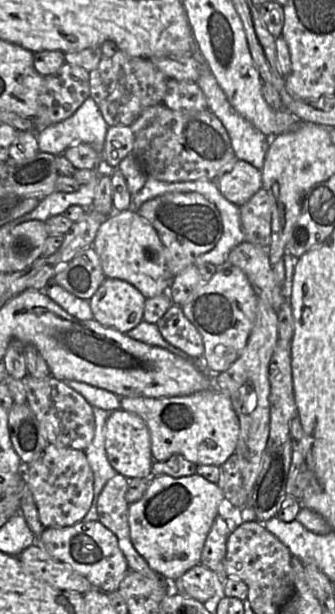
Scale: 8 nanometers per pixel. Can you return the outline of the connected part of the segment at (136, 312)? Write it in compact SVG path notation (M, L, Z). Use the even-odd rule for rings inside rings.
M106 278L89 303L93 319L105 327L126 334L143 320L145 299L127 281Z

